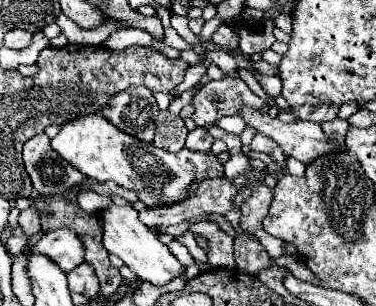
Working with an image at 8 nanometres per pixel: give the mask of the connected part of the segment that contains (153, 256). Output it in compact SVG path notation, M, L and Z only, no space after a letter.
M111 205L111 207L103 209L101 215L103 215L103 245L105 245L105 249L111 255L117 255L135 273L137 279L161 287L185 273L185 267L173 257L173 253L167 249L167 245L163 245L157 239L157 235L137 219L137 211L131 205L125 205L125 207Z

